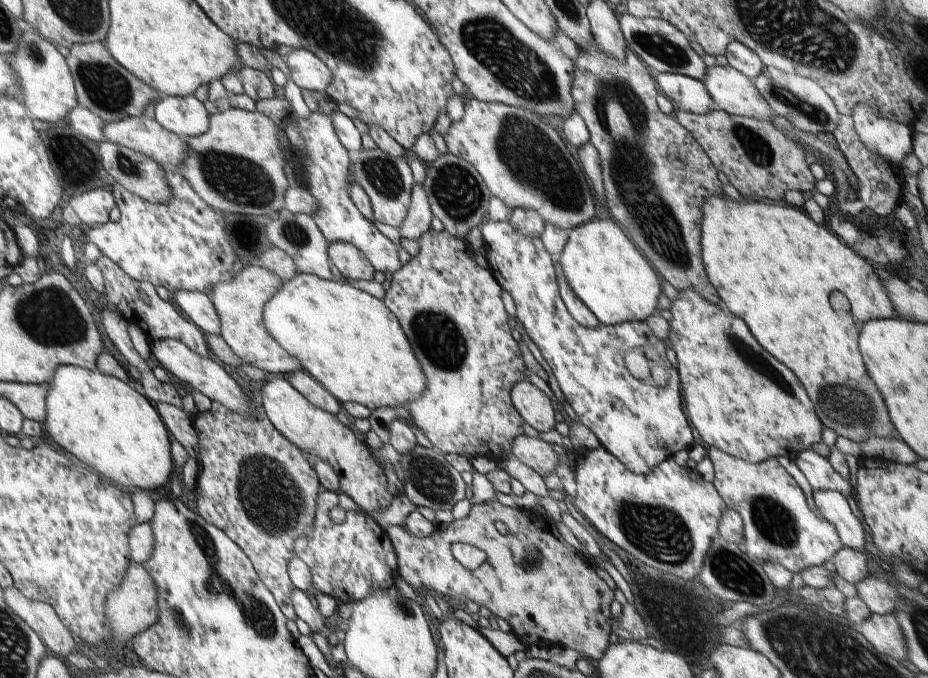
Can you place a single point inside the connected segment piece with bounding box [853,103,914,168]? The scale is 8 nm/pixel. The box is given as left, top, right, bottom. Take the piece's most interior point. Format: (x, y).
(893, 141)

